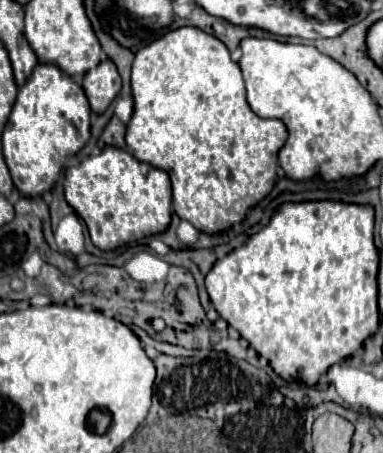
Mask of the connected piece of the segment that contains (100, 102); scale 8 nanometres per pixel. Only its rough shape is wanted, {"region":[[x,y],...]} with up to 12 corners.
{"region":[[109,58],[83,76],[91,110],[103,114],[121,92]]}

